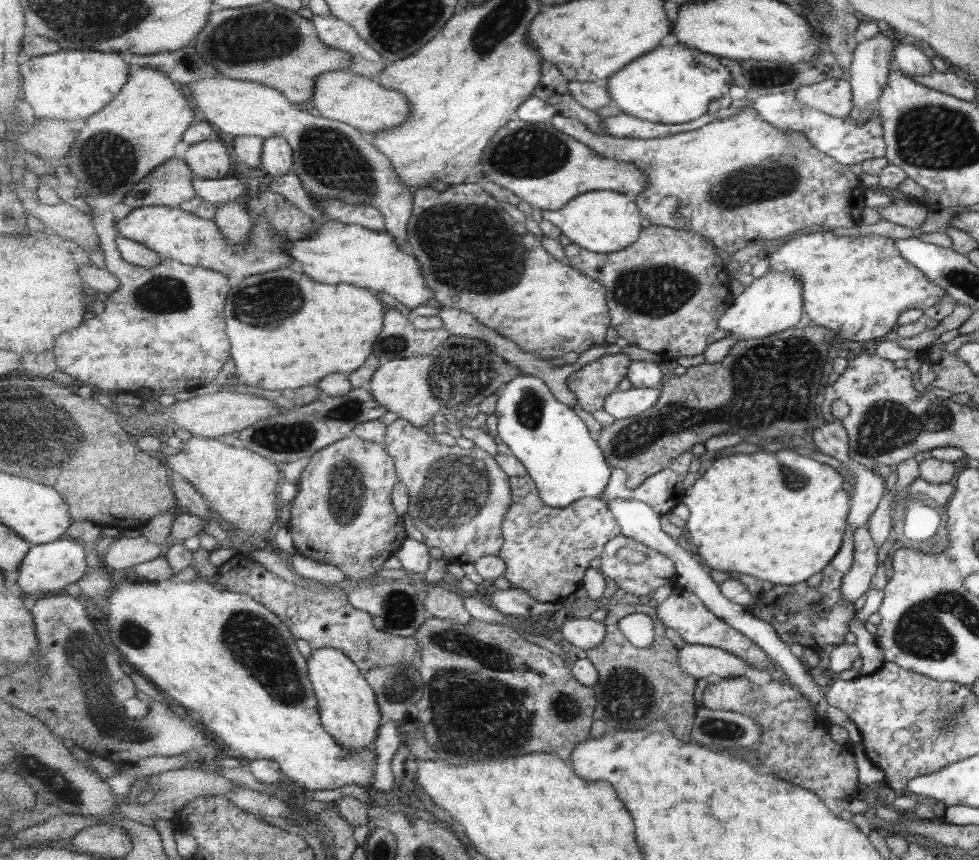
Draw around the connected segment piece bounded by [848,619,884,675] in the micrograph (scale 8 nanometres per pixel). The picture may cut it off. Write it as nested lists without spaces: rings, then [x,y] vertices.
[[[856,619],[849,621],[848,631],[855,636],[854,645],[859,651],[858,656],[861,657],[861,668],[857,672],[866,675],[877,670],[884,658],[874,637],[863,628],[863,622]]]

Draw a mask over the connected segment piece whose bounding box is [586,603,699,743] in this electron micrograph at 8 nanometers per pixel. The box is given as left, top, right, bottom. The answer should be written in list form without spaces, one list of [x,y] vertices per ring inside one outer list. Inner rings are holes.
[[[608,603],[608,608],[603,620],[608,633],[603,644],[586,651],[600,678],[594,686],[597,699],[594,718],[605,721],[609,731],[643,730],[657,721],[667,721],[677,738],[683,742],[694,742],[692,732],[699,710],[696,702],[698,678],[681,668],[680,650],[667,638],[665,623],[658,617],[658,607],[654,603],[650,606]],[[635,613],[645,613],[653,620],[656,639],[649,648],[635,646],[620,629],[620,620]]]

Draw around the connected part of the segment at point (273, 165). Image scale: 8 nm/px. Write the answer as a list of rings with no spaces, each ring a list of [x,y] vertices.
[[[277,135],[264,139],[262,169],[272,178],[286,175],[294,168],[294,150],[286,138]]]

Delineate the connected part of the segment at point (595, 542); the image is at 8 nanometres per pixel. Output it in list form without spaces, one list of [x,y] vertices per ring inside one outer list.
[[[529,475],[510,477],[510,482],[512,483],[513,501],[503,521],[505,542],[498,554],[507,565],[503,576],[511,586],[526,590],[539,602],[560,602],[583,586],[591,560],[595,560],[597,556],[600,557],[608,542],[622,533],[617,509],[591,497],[573,502],[572,505],[565,508],[555,508],[545,504],[540,498],[540,490]]]

